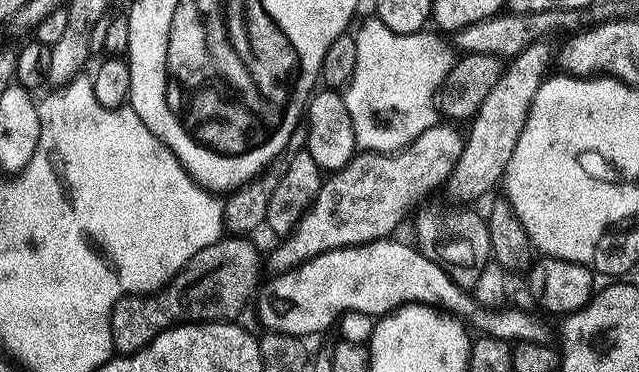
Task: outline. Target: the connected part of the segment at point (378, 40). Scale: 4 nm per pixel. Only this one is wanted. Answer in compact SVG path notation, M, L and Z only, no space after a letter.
M369 17L360 28L354 31L358 45L358 65L352 74L352 80L343 88L346 109L354 125L354 137L361 152L395 153L412 144L426 129L437 126L438 92L444 78L450 73L454 47L439 34L431 35L431 30L415 31L412 35L399 35L388 28L381 19Z

